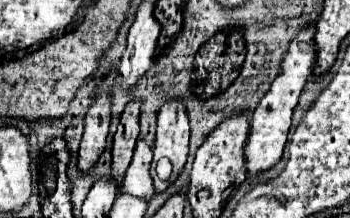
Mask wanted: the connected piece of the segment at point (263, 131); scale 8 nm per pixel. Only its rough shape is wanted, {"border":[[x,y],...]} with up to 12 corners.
{"border":[[315,28],[291,42],[251,116],[245,170],[273,168],[313,74]]}

